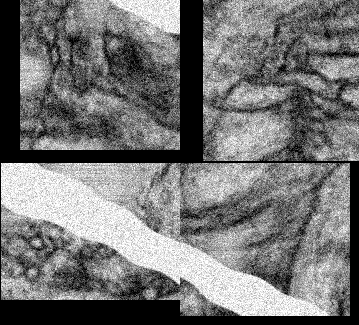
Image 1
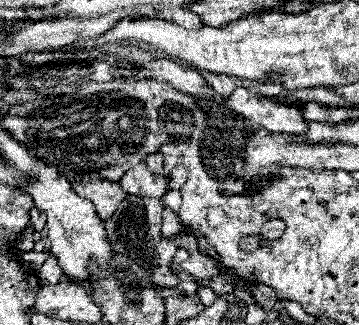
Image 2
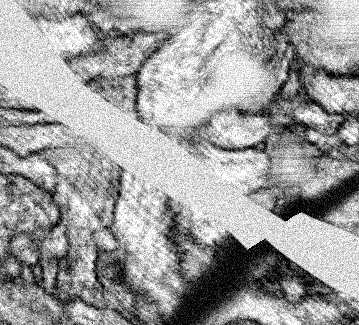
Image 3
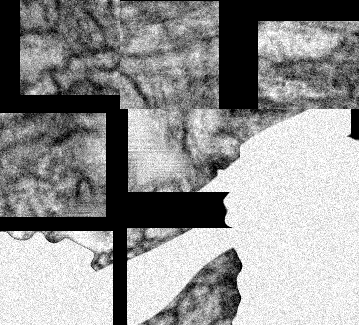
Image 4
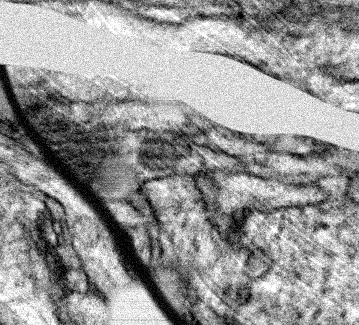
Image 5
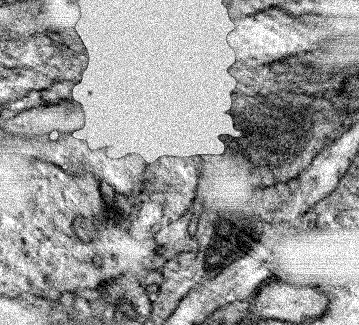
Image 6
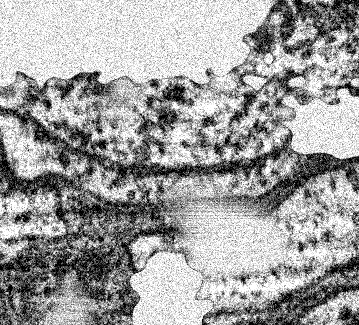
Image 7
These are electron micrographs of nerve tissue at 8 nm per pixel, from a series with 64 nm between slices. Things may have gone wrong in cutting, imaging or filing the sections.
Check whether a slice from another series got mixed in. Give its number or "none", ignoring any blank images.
7

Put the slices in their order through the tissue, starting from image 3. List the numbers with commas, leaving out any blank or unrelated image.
3, 1, 4, 6, 5, 2

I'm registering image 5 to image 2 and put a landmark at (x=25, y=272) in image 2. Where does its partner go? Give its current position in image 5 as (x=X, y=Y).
(x=56, y=272)

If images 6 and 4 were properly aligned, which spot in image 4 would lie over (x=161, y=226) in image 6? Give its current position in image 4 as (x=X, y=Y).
(x=155, y=186)

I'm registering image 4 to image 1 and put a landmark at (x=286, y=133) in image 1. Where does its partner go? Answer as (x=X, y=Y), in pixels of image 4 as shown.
(x=91, y=156)

